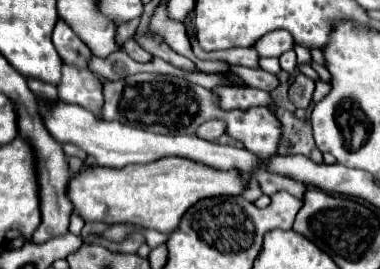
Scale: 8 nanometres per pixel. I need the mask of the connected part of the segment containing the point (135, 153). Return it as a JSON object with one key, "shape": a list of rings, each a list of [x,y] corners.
{"shape":[[[57,100],[55,108],[49,110],[43,102],[39,102],[41,114],[45,118],[45,126],[47,130],[61,142],[71,142],[77,144],[79,148],[83,148],[87,154],[93,154],[97,160],[97,166],[111,166],[111,168],[123,168],[127,164],[145,164],[145,162],[153,162],[157,158],[163,156],[183,156],[195,162],[203,162],[207,166],[219,168],[219,170],[231,170],[237,168],[239,172],[247,174],[251,172],[251,168],[257,166],[257,156],[249,154],[249,150],[245,148],[235,148],[235,146],[221,146],[217,142],[209,142],[203,140],[195,134],[153,134],[153,132],[145,132],[139,128],[131,128],[125,126],[121,122],[105,122],[105,120],[97,120],[93,116],[93,112],[77,106],[77,104],[65,104],[61,100]]]}

